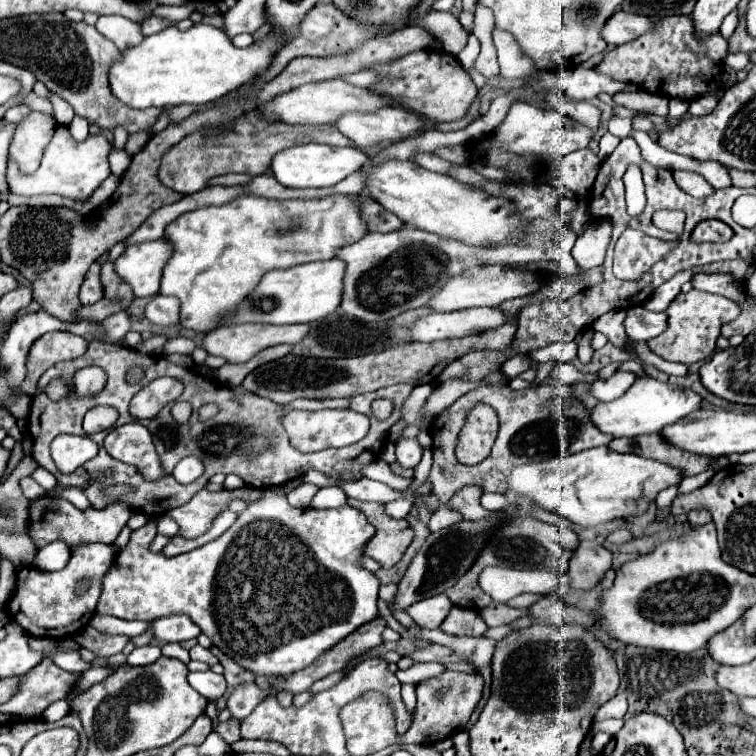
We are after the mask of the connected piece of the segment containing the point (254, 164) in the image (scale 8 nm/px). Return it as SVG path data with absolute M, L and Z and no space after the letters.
M247 112L243 118L239 118L233 124L231 130L227 130L227 134L205 136L203 132L197 132L197 134L183 138L177 146L173 146L167 154L163 154L163 162L159 166L159 180L175 192L193 194L205 188L205 184L211 178L223 176L229 172L259 176L269 168L271 158L277 152L297 146L297 144L309 144L309 142L329 144L329 146L351 146L353 144L347 136L343 136L331 124L321 124L321 126L287 126L283 122L269 124L261 120L255 112Z

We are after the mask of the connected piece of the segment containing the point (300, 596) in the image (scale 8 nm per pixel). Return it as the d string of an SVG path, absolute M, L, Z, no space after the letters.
M265 488L259 500L247 502L247 508L237 514L235 524L217 540L173 558L161 552L149 552L149 544L157 535L156 522L149 520L131 534L127 548L105 574L99 614L121 620L155 620L143 616L163 618L187 614L223 654L255 676L293 674L307 668L321 654L379 614L379 580L359 564L361 548L373 534L375 528L367 522L365 514L349 504L333 510L299 510L289 506L285 494L275 488Z

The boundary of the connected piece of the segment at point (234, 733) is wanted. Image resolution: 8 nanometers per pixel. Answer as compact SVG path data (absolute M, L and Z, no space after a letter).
M229 720L229 722L225 722L225 724L219 724L219 726L215 728L215 732L217 732L227 744L233 744L235 740L241 738L241 736L239 736L239 722L237 722L237 720Z

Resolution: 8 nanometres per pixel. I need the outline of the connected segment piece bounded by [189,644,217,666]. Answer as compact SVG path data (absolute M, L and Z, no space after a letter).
M193 646L191 650L189 650L189 654L191 654L191 660L199 660L199 662L205 662L205 664L209 664L209 666L213 666L213 664L217 664L217 658L211 654L211 650L207 650L207 648L203 648L203 646Z

